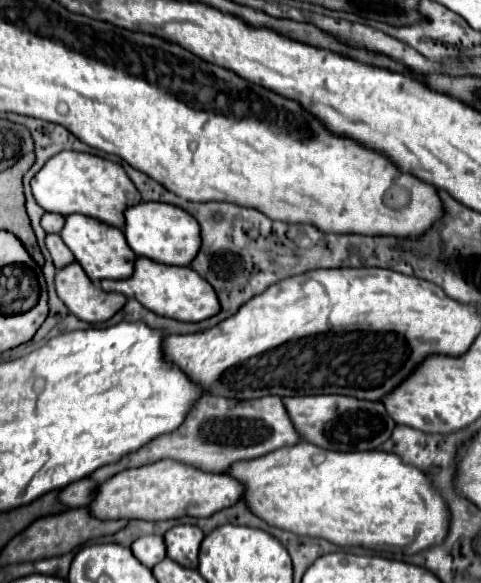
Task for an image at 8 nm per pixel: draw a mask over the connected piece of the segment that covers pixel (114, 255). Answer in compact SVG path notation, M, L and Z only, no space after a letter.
M74 213L66 217L60 237L66 243L66 247L70 247L70 251L74 253L74 259L82 265L82 269L94 283L102 279L126 279L134 271L136 253L128 247L124 233L116 227L108 227L106 223L100 223L98 219Z

